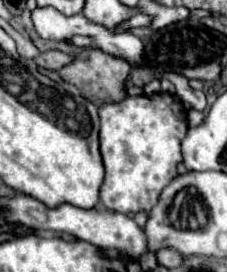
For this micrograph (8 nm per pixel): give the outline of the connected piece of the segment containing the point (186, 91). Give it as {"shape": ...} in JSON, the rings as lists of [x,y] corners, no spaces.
{"shape":[[[167,73],[165,79],[169,79],[169,81],[177,87],[177,95],[179,95],[183,101],[191,103],[191,107],[197,109],[197,111],[205,111],[207,99],[205,99],[205,93],[203,93],[203,91],[191,89],[191,87],[189,87],[189,81],[187,81],[185,77],[177,77],[177,73]]]}

